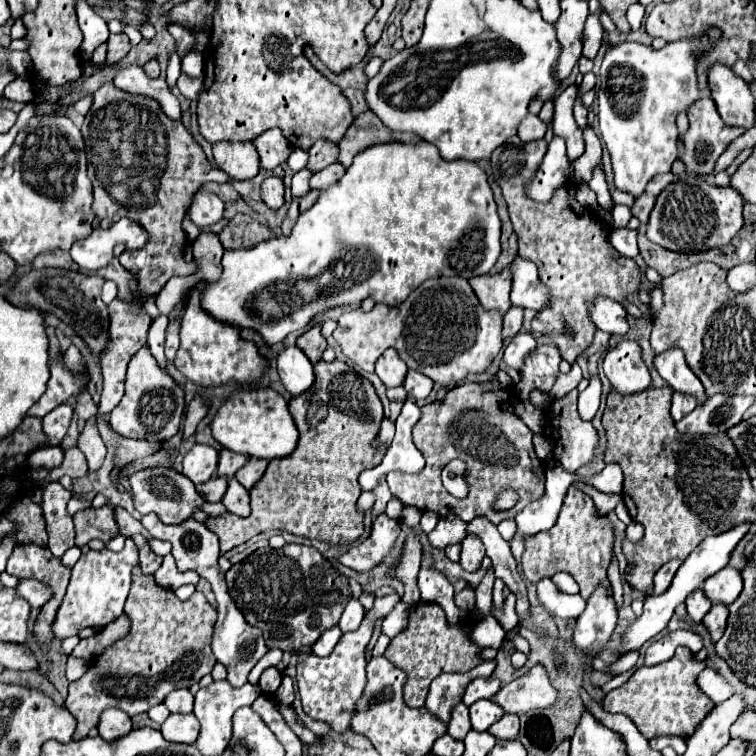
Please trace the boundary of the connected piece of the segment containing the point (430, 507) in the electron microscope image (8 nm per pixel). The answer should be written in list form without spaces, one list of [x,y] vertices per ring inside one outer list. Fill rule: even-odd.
[[[492,377],[484,383],[464,383],[446,393],[442,401],[434,401],[422,405],[422,417],[412,429],[414,445],[426,457],[426,467],[418,475],[404,473],[388,473],[386,483],[404,505],[416,505],[422,511],[432,511],[436,515],[456,513],[462,521],[472,521],[474,517],[485,516],[498,525],[502,519],[516,517],[520,509],[528,503],[540,499],[544,495],[544,461],[536,457],[532,445],[532,431],[526,423],[514,413],[514,397],[512,409],[506,409],[498,395],[510,395],[510,387],[502,387],[498,377]],[[452,459],[464,459],[468,465],[466,483],[468,495],[464,499],[452,497],[440,481],[440,471]],[[506,489],[512,489],[518,495],[518,501],[512,509],[496,511],[494,503],[498,495]]]

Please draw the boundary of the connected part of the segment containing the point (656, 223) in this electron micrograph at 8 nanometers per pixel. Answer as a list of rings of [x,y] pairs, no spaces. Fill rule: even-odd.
[[[682,175],[658,195],[656,205],[650,213],[646,235],[652,243],[680,253],[696,253],[712,247],[724,247],[744,225],[742,207],[744,201],[740,193],[730,185],[716,187],[708,181]]]

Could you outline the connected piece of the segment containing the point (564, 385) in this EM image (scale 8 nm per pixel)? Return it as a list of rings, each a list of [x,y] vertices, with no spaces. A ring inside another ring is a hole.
[[[574,363],[572,369],[570,369],[570,373],[566,373],[566,375],[560,373],[560,375],[558,375],[558,381],[556,381],[556,385],[552,387],[552,391],[550,391],[552,399],[554,399],[554,397],[562,397],[562,395],[566,395],[568,391],[576,389],[576,385],[580,383],[580,379],[582,379],[582,371],[580,371],[578,363]]]

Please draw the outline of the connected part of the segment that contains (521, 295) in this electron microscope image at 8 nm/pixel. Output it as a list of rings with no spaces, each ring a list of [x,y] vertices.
[[[516,255],[516,259],[510,263],[510,271],[512,271],[512,305],[540,311],[548,301],[548,289],[540,287],[536,265]]]

